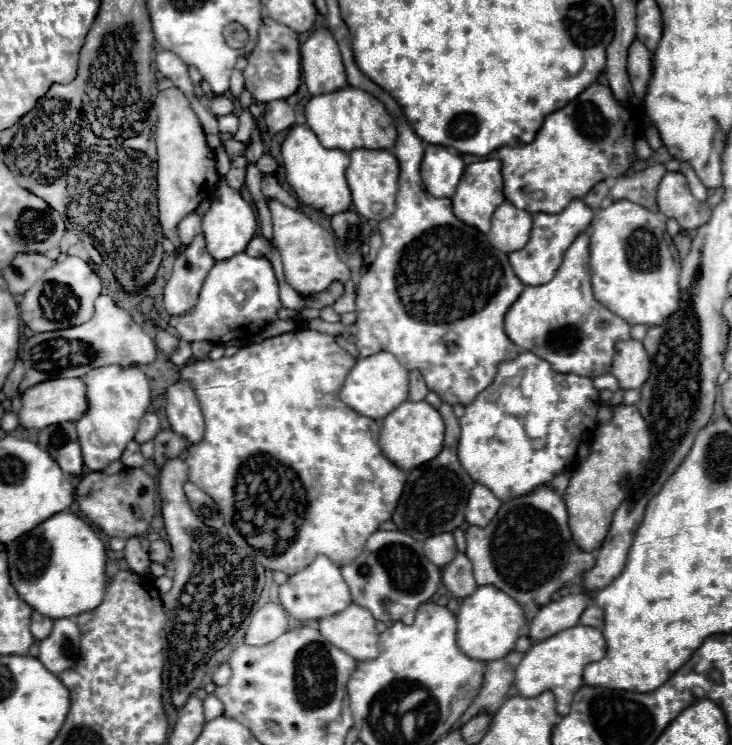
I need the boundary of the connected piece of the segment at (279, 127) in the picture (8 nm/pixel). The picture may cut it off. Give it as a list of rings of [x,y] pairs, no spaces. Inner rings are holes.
[[[272,101],[266,105],[264,125],[270,135],[278,135],[294,125],[294,111],[286,101]]]

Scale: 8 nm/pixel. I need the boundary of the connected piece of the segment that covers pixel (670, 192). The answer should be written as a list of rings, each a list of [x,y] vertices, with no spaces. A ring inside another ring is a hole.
[[[666,173],[658,185],[658,209],[680,225],[680,231],[694,231],[710,221],[710,207],[692,197],[682,173]]]

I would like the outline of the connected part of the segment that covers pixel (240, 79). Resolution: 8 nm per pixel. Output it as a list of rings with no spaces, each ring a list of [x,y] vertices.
[[[234,69],[232,77],[230,77],[230,93],[238,99],[240,93],[242,93],[242,89],[244,89],[244,75],[242,75],[242,71]]]

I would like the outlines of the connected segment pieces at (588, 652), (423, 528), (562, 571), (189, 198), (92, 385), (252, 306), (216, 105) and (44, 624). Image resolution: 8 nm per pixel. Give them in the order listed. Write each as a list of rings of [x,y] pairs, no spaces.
[[[576,625],[570,629],[564,629],[540,643],[534,643],[522,663],[516,667],[516,689],[524,697],[536,697],[542,691],[552,691],[556,695],[558,703],[558,715],[568,715],[570,703],[574,693],[582,687],[582,671],[588,663],[600,661],[606,655],[606,643],[600,629]]]
[[[442,403],[442,407],[438,411],[440,411],[444,425],[446,425],[444,449],[440,451],[440,455],[436,459],[432,459],[426,465],[408,473],[404,493],[398,501],[398,507],[392,517],[398,531],[412,535],[420,543],[432,535],[454,531],[464,523],[464,509],[468,503],[468,495],[474,487],[474,481],[462,469],[462,465],[456,457],[456,447],[458,447],[458,439],[460,439],[460,423],[448,403]]]
[[[540,487],[532,495],[512,499],[502,503],[498,509],[498,515],[488,523],[488,527],[468,527],[466,529],[466,555],[474,565],[474,577],[478,585],[494,585],[500,591],[508,593],[514,601],[520,601],[530,617],[526,617],[526,623],[532,621],[534,611],[538,611],[542,605],[546,605],[554,591],[558,591],[564,585],[582,585],[584,573],[594,567],[594,555],[584,553],[576,547],[572,541],[570,529],[568,529],[568,517],[566,517],[566,505],[562,497],[552,491],[550,487]]]
[[[166,89],[158,93],[158,99],[154,101],[156,113],[158,113],[158,125],[156,125],[156,147],[158,147],[158,171],[157,200],[160,209],[160,225],[164,231],[164,237],[168,237],[176,247],[180,247],[180,239],[176,235],[176,225],[192,213],[206,195],[212,195],[216,189],[216,183],[220,179],[216,171],[216,159],[214,151],[206,145],[206,135],[178,89]]]
[[[136,365],[96,367],[88,371],[82,379],[86,385],[88,409],[76,421],[78,441],[82,447],[84,465],[90,471],[102,471],[110,461],[120,459],[128,441],[134,439],[136,427],[150,405],[150,383]]]
[[[238,253],[230,259],[218,261],[212,267],[196,307],[190,313],[170,317],[170,323],[178,331],[180,339],[188,343],[210,341],[222,345],[242,337],[244,333],[260,333],[268,323],[278,319],[280,309],[282,303],[278,297],[278,281],[272,263],[266,257],[256,259],[246,253]]]
[[[216,95],[214,99],[212,99],[212,113],[216,115],[216,117],[220,117],[220,115],[228,115],[228,113],[232,113],[234,111],[234,101],[232,101],[232,97],[228,97],[228,95]]]
[[[36,611],[32,613],[32,625],[30,625],[30,631],[32,631],[32,635],[34,635],[38,641],[42,641],[42,639],[46,639],[46,637],[50,635],[52,625],[54,625],[52,619],[48,619],[48,617],[44,617],[44,615],[36,613]]]

